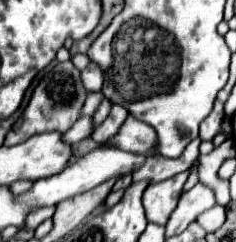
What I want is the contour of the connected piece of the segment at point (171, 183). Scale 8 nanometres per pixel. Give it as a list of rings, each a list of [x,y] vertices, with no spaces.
[[[188,172],[176,174],[174,178],[168,178],[158,184],[150,184],[144,190],[144,210],[146,210],[146,220],[164,226],[174,212],[174,206],[178,204],[180,192],[184,188],[184,182],[188,178]]]

